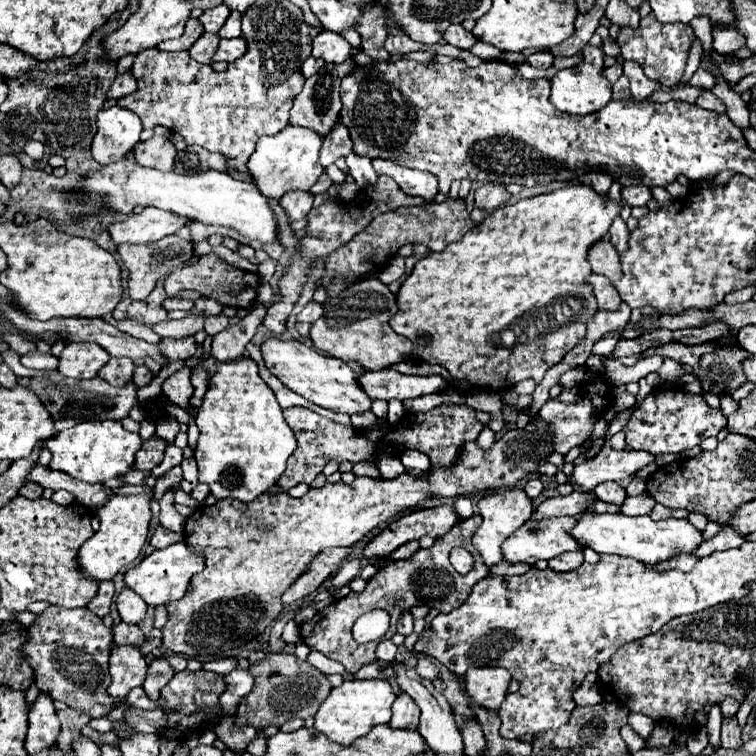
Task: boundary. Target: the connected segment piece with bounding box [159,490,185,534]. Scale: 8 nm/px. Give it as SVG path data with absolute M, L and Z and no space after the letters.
M173 490L165 492L165 496L161 498L159 504L161 504L161 524L167 526L167 530L183 534L183 522L185 522L185 518L173 508Z

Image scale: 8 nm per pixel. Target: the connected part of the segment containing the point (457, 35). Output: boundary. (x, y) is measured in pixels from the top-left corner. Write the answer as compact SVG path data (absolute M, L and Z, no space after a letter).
M453 24L453 26L449 26L449 30L446 30L443 38L447 44L453 44L453 46L457 46L457 48L465 48L465 50L469 50L469 48L475 44L473 34L467 32L461 24Z

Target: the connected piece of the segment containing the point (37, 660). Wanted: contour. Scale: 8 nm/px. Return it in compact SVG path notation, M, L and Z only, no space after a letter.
M49 606L27 628L27 642L21 646L21 654L27 656L27 662L31 662L31 668L35 674L35 686L41 692L51 694L53 700L61 700L69 708L85 712L91 718L103 718L105 714L109 714L113 708L119 706L119 702L115 702L115 698L107 694L107 686L111 684L111 676L109 676L111 642L113 642L113 630L107 628L103 620L91 610L87 608L67 610L59 606Z

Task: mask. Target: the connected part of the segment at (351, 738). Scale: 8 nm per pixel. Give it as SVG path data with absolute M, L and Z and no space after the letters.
M345 680L341 686L333 688L329 698L321 704L315 714L315 728L333 742L347 746L371 732L375 726L387 724L391 720L391 706L395 698L397 694L389 680Z

